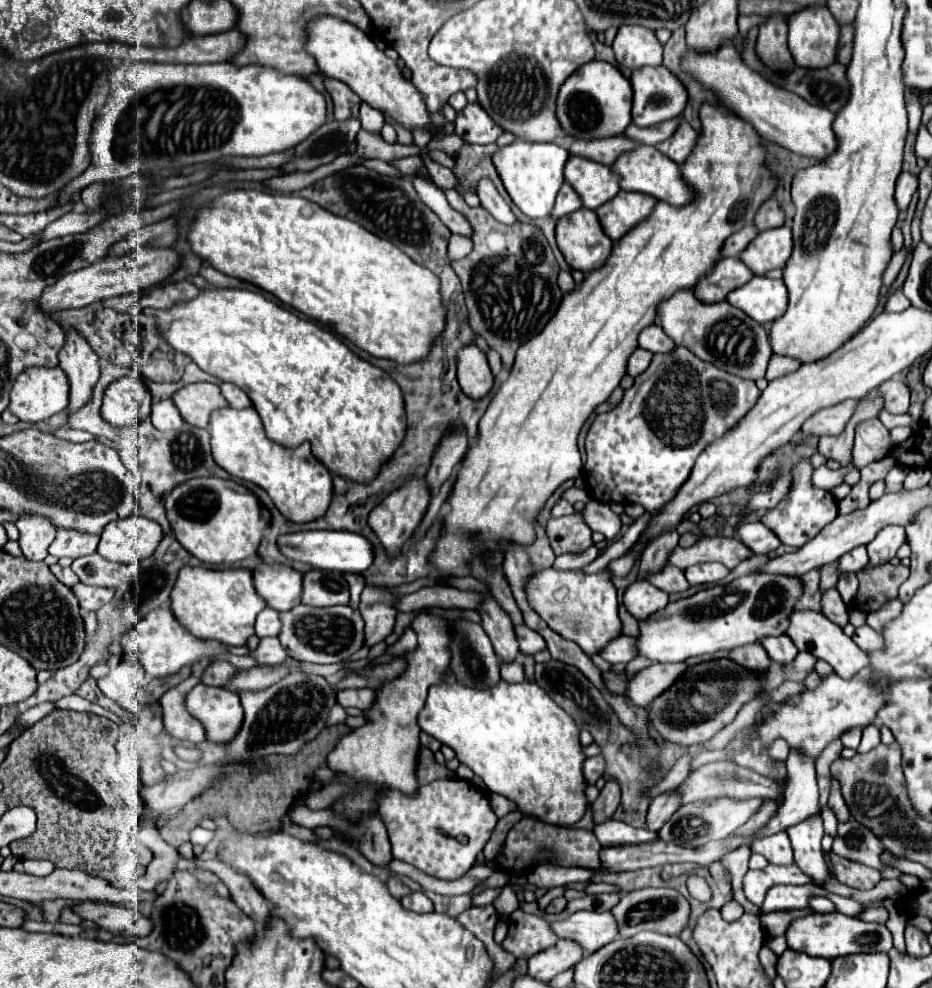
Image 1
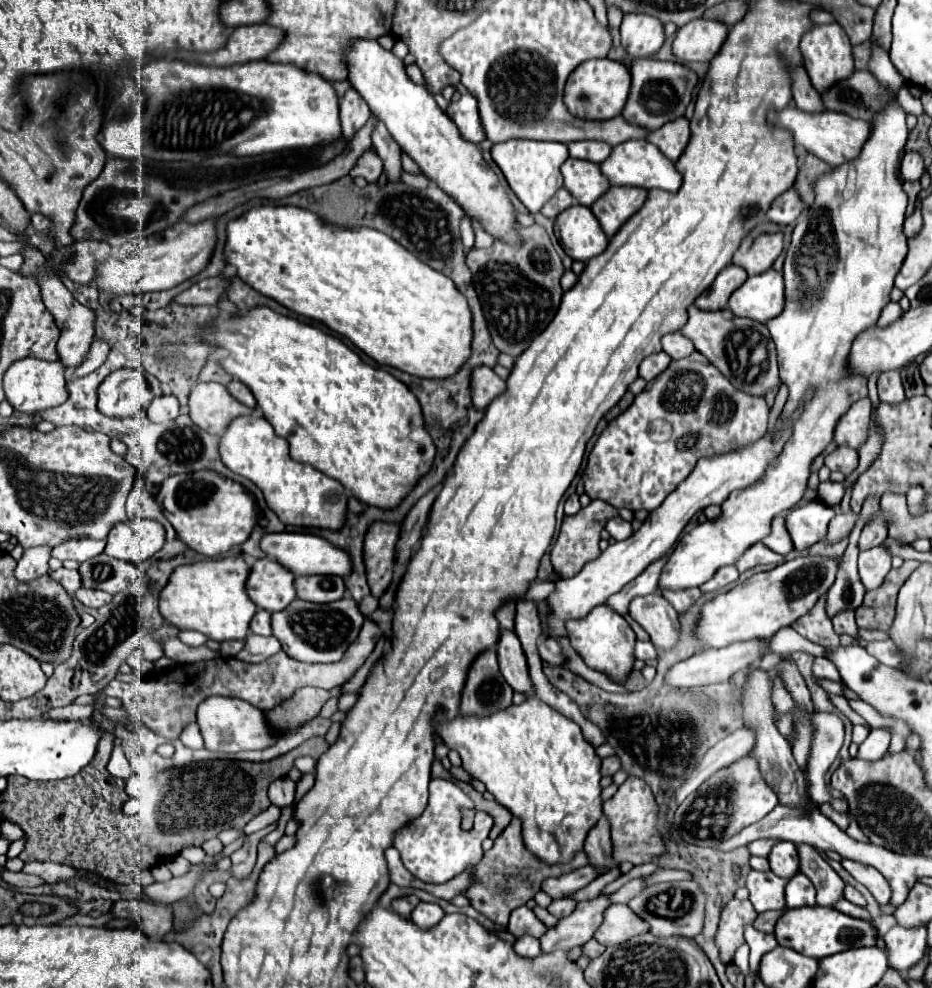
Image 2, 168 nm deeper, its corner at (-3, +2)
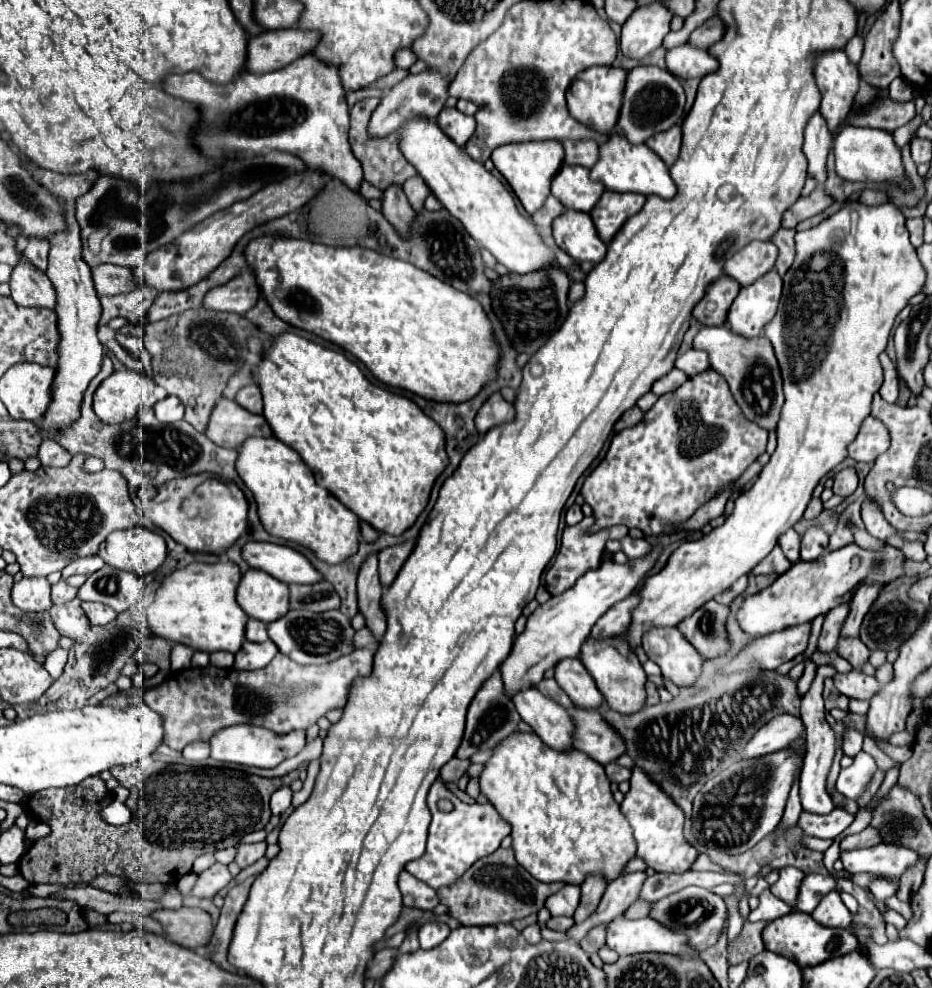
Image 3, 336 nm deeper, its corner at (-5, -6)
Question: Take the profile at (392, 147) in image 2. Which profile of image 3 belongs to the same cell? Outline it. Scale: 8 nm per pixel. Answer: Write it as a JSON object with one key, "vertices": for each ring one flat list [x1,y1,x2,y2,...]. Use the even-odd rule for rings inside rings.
{"vertices":[[391,185,385,191,383,215,385,215,385,219,389,219,389,223,393,223,393,227,397,227,399,235,409,235,409,227,413,225,415,211,411,209,411,205,409,205,401,187]]}

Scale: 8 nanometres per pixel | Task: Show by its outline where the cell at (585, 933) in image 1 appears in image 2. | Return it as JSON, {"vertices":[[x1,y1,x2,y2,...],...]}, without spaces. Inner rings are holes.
{"vertices":[[611,905,603,913,603,923,595,931,595,939,601,945,617,945,627,939,647,933,649,925,641,921,627,905]]}

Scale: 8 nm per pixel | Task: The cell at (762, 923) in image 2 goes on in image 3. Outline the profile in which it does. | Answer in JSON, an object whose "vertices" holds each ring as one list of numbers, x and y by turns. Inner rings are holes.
{"vertices":[[757,921,757,923,745,923,739,937,735,941,729,941,727,951,729,951,729,965,737,965,741,961,749,961,751,957,755,957,757,953,761,953,765,949,763,939,761,939,761,931,767,923,765,921]]}

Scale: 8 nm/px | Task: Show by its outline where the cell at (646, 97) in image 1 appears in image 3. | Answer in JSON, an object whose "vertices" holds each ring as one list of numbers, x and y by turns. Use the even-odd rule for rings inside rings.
{"vertices":[[637,65,627,73,617,131,631,143,645,143,649,137,667,131,673,125,679,125,683,113,685,113,685,91,675,75,651,65]]}

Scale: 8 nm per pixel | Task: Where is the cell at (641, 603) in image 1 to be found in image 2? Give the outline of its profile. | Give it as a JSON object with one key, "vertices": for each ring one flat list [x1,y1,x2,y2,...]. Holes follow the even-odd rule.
{"vertices":[[661,593,635,597,629,605,629,615,649,633,655,647,671,649,679,637,677,611]]}

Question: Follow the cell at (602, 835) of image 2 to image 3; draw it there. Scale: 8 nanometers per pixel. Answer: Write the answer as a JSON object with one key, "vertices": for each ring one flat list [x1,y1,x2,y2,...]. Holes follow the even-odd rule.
{"vertices":[[587,877,585,879,585,883,581,885,581,901,579,901,579,907,573,915,575,925,585,921,597,909,599,901,605,893,605,887,607,887,607,883,601,877]]}

